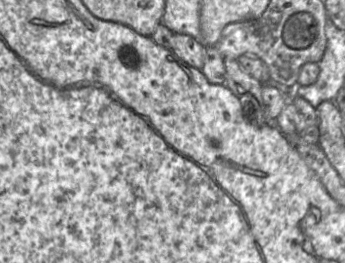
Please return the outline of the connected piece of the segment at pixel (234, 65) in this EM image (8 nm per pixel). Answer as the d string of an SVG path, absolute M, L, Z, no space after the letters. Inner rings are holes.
M224 58L224 85L238 98L254 98L262 104L262 83L244 72L235 59Z

